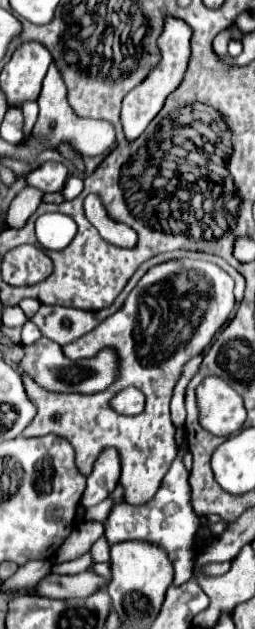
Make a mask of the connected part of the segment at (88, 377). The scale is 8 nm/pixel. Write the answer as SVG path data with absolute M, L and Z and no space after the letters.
M39 338L35 344L25 346L25 356L19 362L19 368L35 380L41 388L49 392L83 392L83 394L95 394L105 390L113 380L117 378L117 354L113 350L103 350L93 360L67 360L61 346L51 342L49 338Z

